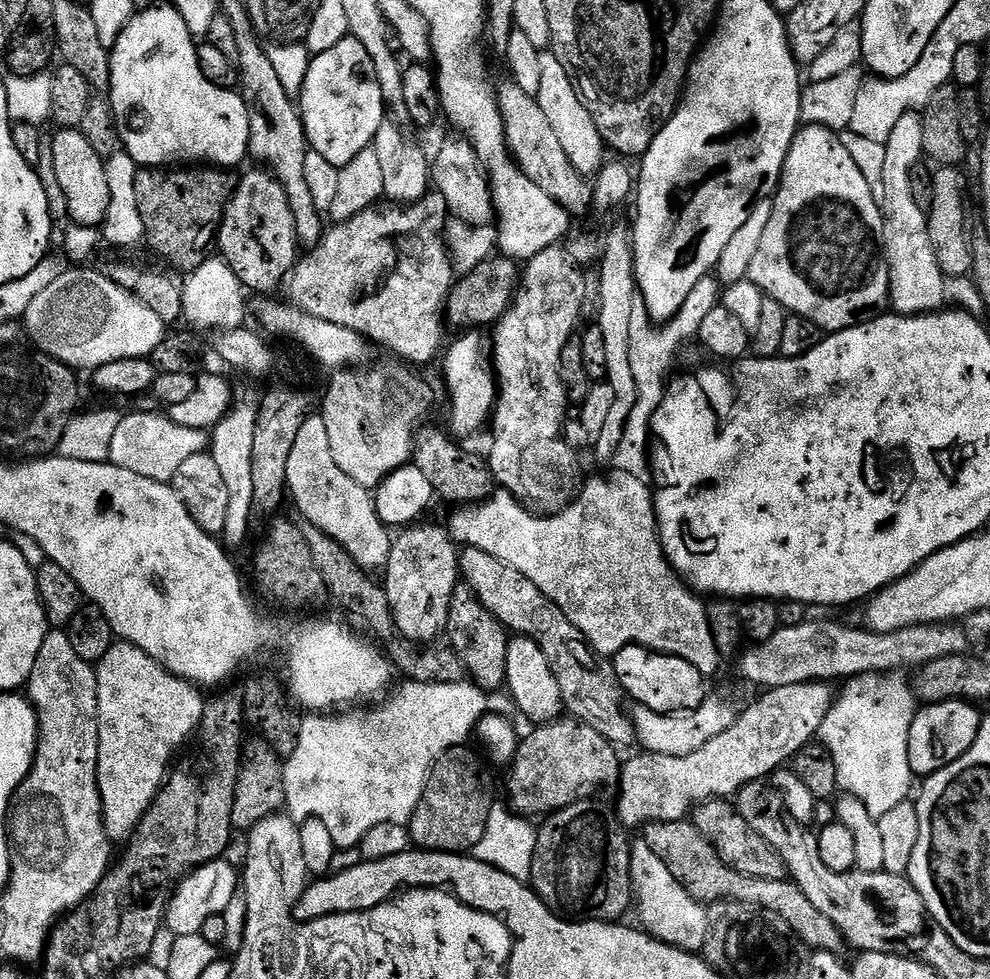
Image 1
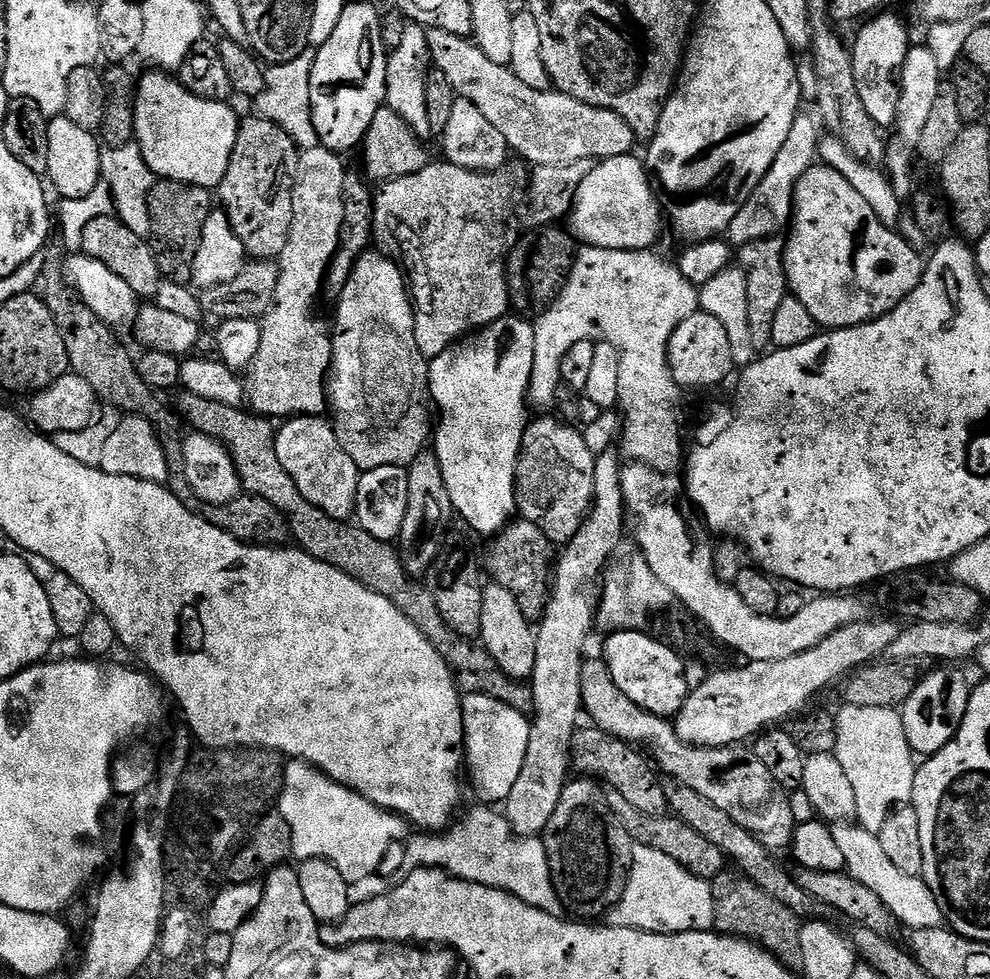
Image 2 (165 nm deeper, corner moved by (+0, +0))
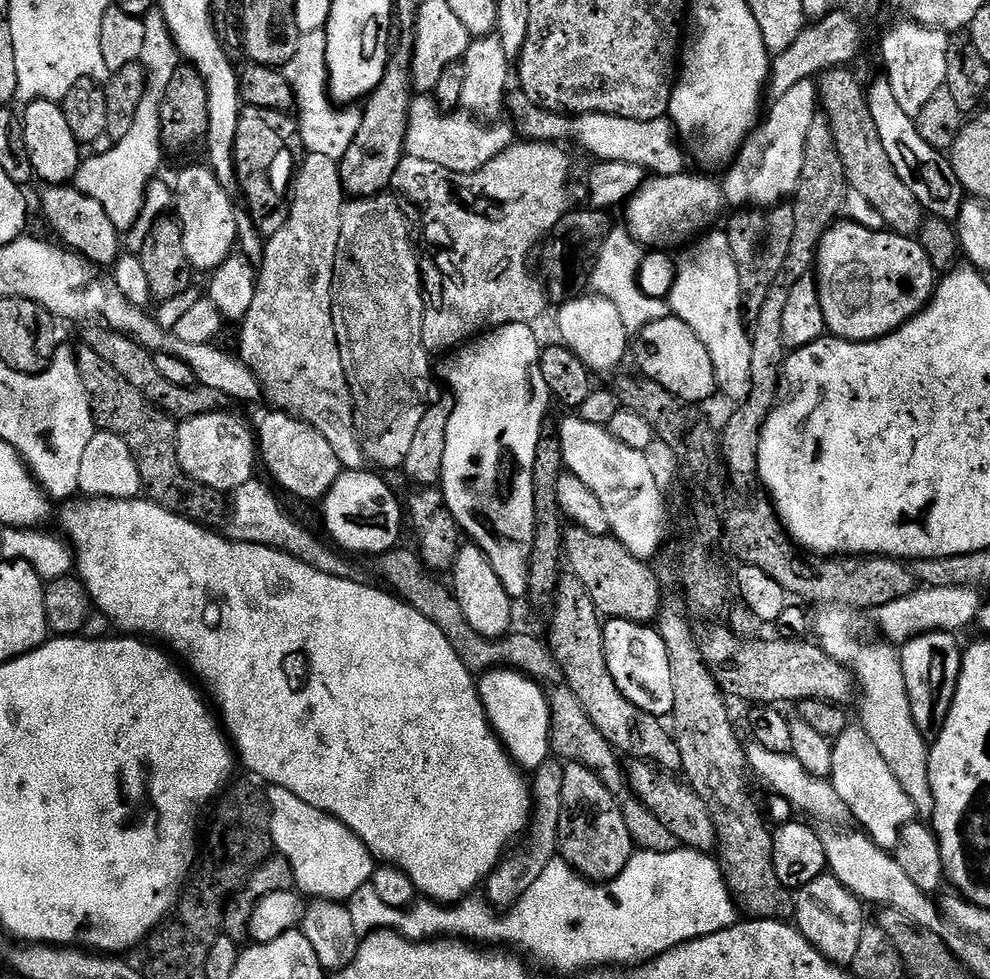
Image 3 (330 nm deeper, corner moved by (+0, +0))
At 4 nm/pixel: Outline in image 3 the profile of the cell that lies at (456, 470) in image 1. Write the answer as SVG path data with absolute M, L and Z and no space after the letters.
M561 575L560 581L556 584L552 610L552 625L548 628L546 643L552 649L552 656L558 662L570 690L574 690L578 702L582 702L582 708L586 710L586 714L590 714L590 720L594 722L594 726L598 726L598 730L602 730L602 736L606 738L606 742L610 742L617 753L623 754L625 757L628 755L628 758L651 762L665 772L679 773L682 768L682 757L673 733L667 727L664 729L665 721L659 716L646 714L646 710L638 710L638 706L634 706L634 702L630 702L630 698L626 698L626 694L622 694L622 690L618 690L618 682L614 682L614 674L610 674L610 666L606 666L604 624L600 611L594 606L590 594L586 594L586 586L582 586L582 582L578 582L576 576Z

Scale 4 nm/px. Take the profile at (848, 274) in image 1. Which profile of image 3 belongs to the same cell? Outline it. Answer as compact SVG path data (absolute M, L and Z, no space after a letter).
M847 218L833 224L820 239L814 275L820 285L825 329L841 340L877 340L898 330L924 309L938 283L937 269L933 268L930 258L926 258L926 250L922 250L919 239L897 236L887 230L871 232L866 226L858 226Z

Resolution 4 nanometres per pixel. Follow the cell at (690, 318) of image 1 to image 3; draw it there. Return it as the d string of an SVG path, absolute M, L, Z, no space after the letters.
M616 226L606 242L602 242L602 250L595 253L596 265L591 265L590 268L591 291L618 306L618 314L622 314L622 322L626 322L628 331L632 334L642 331L647 324L661 320L670 312L669 305L663 299L647 297L640 289L639 268L645 253L645 249L632 237L627 227Z

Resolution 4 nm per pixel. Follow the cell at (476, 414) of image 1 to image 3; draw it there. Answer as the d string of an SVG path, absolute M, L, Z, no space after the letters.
M507 324L501 328L493 328L471 340L467 344L455 349L447 357L444 364L444 380L452 387L452 396L456 401L451 401L450 426L446 426L446 458L442 458L442 491L446 498L446 506L460 523L461 529L470 535L471 543L476 544L484 551L486 558L490 558L490 566L494 566L494 574L506 586L506 594L513 601L520 602L528 596L528 563L534 546L534 454L538 450L538 442L544 428L544 415L548 412L548 404L553 403L550 390L546 386L546 378L542 378L540 353L542 343L536 337L535 327L532 324Z

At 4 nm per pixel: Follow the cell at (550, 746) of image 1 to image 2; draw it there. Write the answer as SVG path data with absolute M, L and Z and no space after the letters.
M581 727L572 737L572 764L575 771L577 768L580 771L577 773L588 778L595 778L609 788L616 788L618 794L622 794L622 798L626 798L626 802L630 802L630 806L642 810L642 814L661 815L668 807L664 793L665 785L660 784L661 777L658 775L657 769L646 759L645 753L637 750L633 745L627 744L624 740L606 734L600 728L587 727Z

